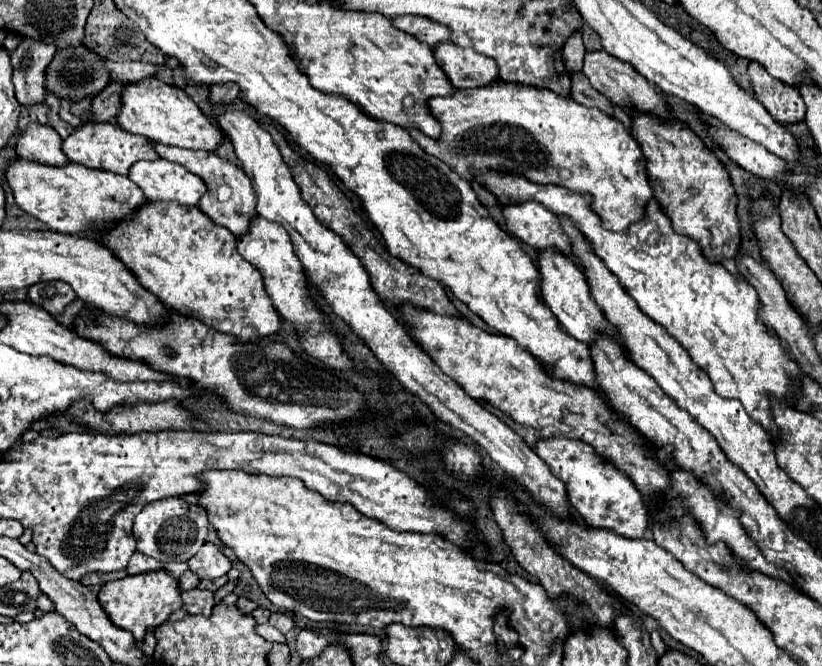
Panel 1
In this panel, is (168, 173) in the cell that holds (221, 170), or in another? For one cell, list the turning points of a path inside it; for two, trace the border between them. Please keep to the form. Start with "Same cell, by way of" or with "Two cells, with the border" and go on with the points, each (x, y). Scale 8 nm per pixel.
Two cells, with the border (161, 157), (164, 160), (169, 160), (187, 168), (192, 174), (198, 175), (206, 183), (208, 193), (200, 200), (198, 206)

